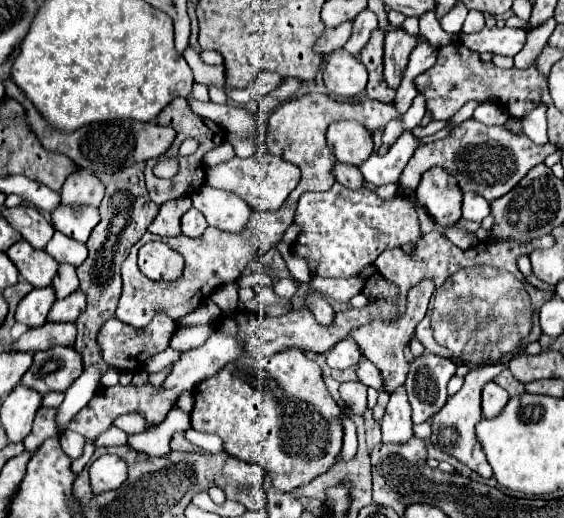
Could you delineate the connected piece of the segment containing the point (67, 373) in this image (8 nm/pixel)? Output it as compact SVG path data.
M54 346L34 354L30 370L22 376L22 386L46 396L48 392L64 392L82 374L82 356L74 348Z

